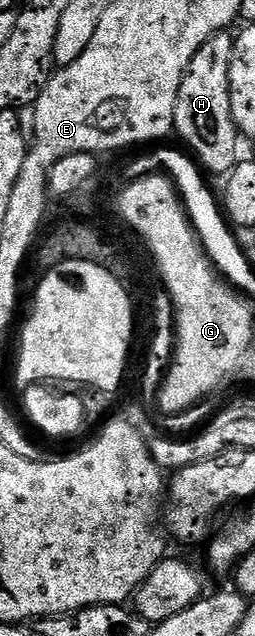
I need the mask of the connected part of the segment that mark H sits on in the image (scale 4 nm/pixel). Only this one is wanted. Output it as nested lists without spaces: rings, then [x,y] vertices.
[[[229,32],[213,34],[205,41],[203,48],[195,52],[191,64],[185,70],[175,104],[173,129],[176,137],[181,137],[189,145],[188,153],[210,175],[228,175],[239,161],[239,131],[231,108],[231,58],[234,41],[234,35],[229,35]]]

